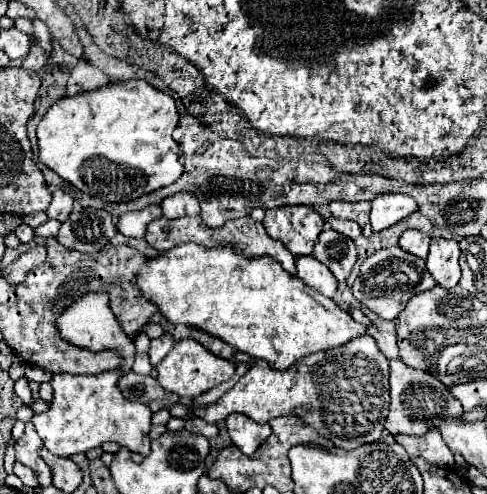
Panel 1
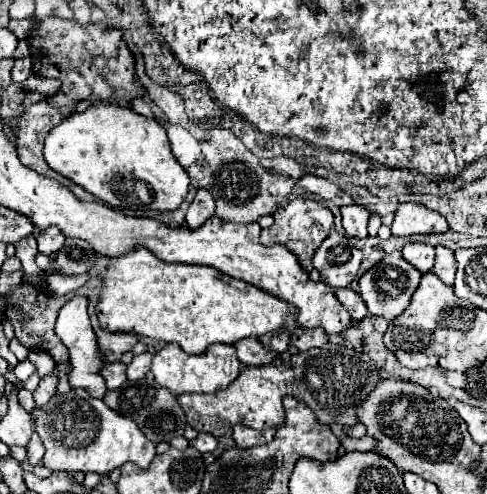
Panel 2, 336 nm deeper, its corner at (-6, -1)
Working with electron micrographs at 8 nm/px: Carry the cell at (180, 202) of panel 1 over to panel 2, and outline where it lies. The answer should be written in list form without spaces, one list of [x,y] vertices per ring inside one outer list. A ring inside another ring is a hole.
[[[198,190],[194,202],[186,212],[188,228],[200,228],[210,216],[214,216],[214,198],[208,190]]]

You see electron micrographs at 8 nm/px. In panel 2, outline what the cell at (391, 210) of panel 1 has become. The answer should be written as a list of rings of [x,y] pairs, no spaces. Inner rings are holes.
[[[404,202],[398,204],[392,222],[392,236],[410,236],[410,234],[428,234],[428,232],[446,232],[448,222],[442,214],[428,210],[422,204]]]

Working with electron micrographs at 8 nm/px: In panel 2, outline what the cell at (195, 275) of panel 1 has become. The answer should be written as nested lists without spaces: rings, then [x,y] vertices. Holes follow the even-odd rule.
[[[136,246],[134,252],[110,260],[110,264],[106,268],[104,284],[102,284],[100,302],[96,306],[96,314],[98,314],[100,326],[110,332],[132,332],[132,334],[148,336],[148,338],[160,340],[160,342],[176,342],[188,354],[204,354],[216,342],[234,344],[242,338],[262,336],[262,334],[276,332],[276,330],[290,332],[292,346],[296,346],[300,352],[328,344],[326,330],[302,328],[296,322],[298,310],[292,304],[280,302],[276,296],[272,296],[260,288],[254,288],[248,282],[230,278],[210,266],[168,264],[168,262],[156,258],[156,254],[152,254],[144,246]]]

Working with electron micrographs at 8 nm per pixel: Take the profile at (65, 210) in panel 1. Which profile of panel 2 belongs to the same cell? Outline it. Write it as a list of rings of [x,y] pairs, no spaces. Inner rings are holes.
[[[50,226],[50,228],[42,230],[36,240],[38,240],[38,252],[50,256],[52,252],[58,252],[64,246],[66,238],[62,236],[62,232],[56,226]]]

